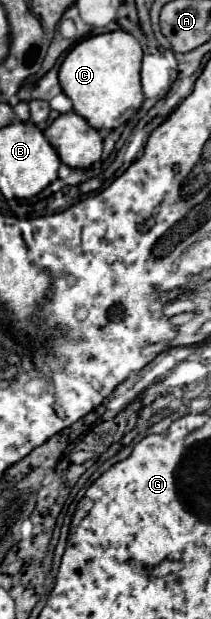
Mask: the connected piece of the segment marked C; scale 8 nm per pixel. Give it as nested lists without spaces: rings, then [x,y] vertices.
[[[127,31],[91,35],[79,41],[65,57],[59,69],[59,85],[79,113],[93,129],[113,131],[127,123],[145,101],[139,81],[143,51],[139,41]]]

